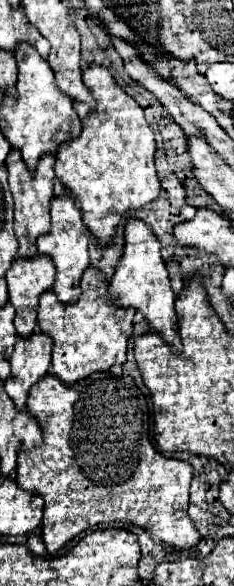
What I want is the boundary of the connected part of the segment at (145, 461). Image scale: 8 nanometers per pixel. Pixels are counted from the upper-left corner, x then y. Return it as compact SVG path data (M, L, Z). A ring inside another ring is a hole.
M47 374L29 390L27 410L41 424L43 444L39 448L23 448L19 452L17 482L23 490L39 492L45 500L41 530L49 554L55 554L83 530L115 520L127 520L135 526L141 526L157 536L163 544L171 544L179 550L189 550L199 544L199 532L187 514L193 466L185 460L165 458L153 448L149 442L147 400L131 376L89 376L67 386L53 374Z

